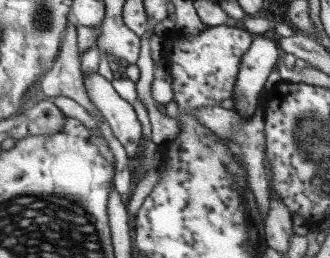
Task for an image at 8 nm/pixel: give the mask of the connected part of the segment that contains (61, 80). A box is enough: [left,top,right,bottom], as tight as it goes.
[40,16,106,120]

